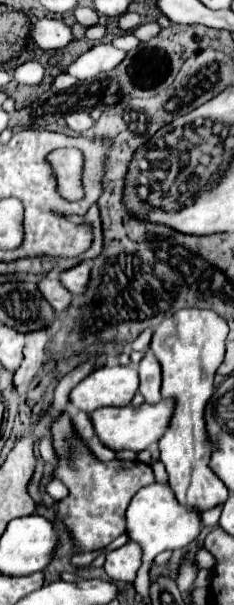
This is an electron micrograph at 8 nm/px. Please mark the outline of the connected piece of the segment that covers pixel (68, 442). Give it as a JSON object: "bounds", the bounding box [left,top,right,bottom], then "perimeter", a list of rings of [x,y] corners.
{"bounds":[52,413,154,551],"perimeter":[[[64,413],[52,423],[54,449],[58,453],[56,479],[64,481],[70,495],[62,499],[56,509],[60,519],[70,527],[76,549],[94,551],[110,545],[118,535],[126,531],[126,507],[138,489],[154,483],[154,471],[142,461],[98,461],[76,435],[70,415]]]}

